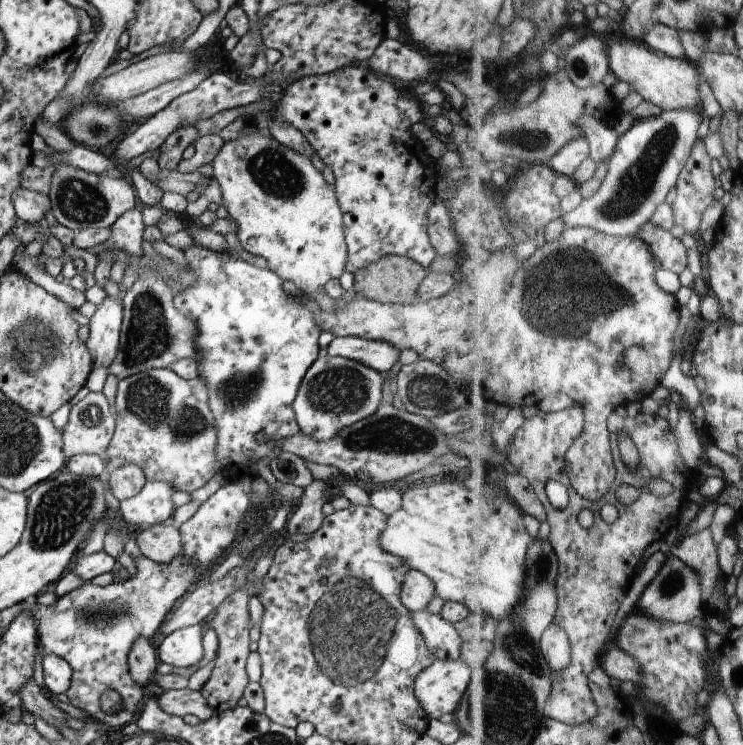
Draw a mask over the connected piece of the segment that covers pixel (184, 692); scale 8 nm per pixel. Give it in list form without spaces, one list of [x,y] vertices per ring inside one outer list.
[[[187,686],[184,689],[163,690],[157,699],[160,708],[171,715],[183,717],[194,714],[201,721],[205,721],[214,714],[202,693]]]

